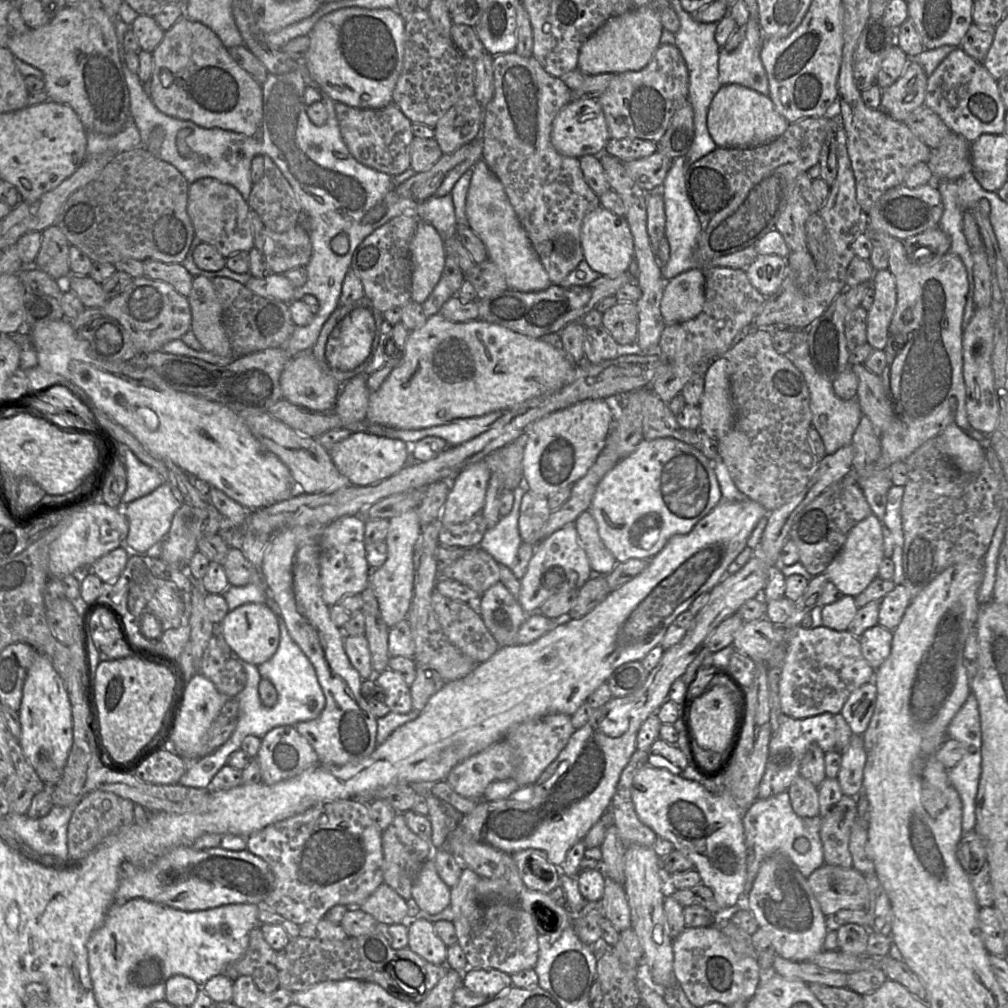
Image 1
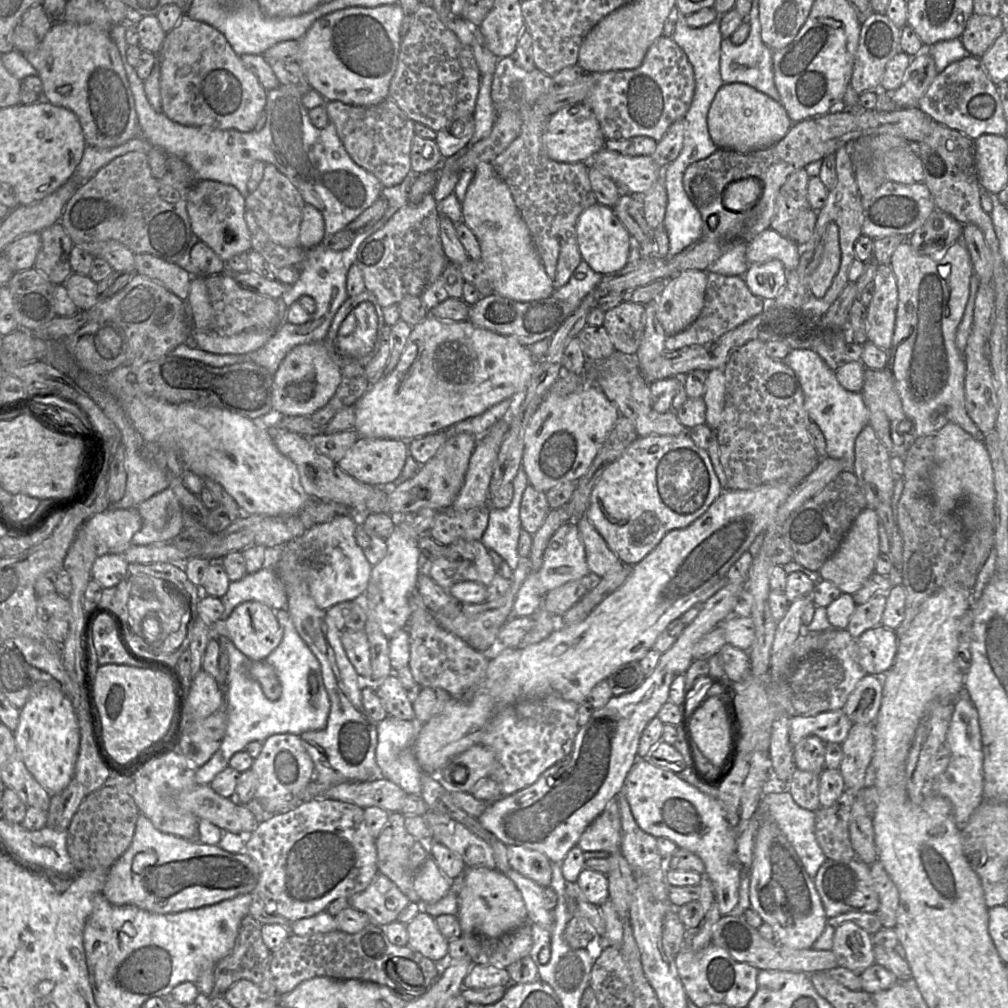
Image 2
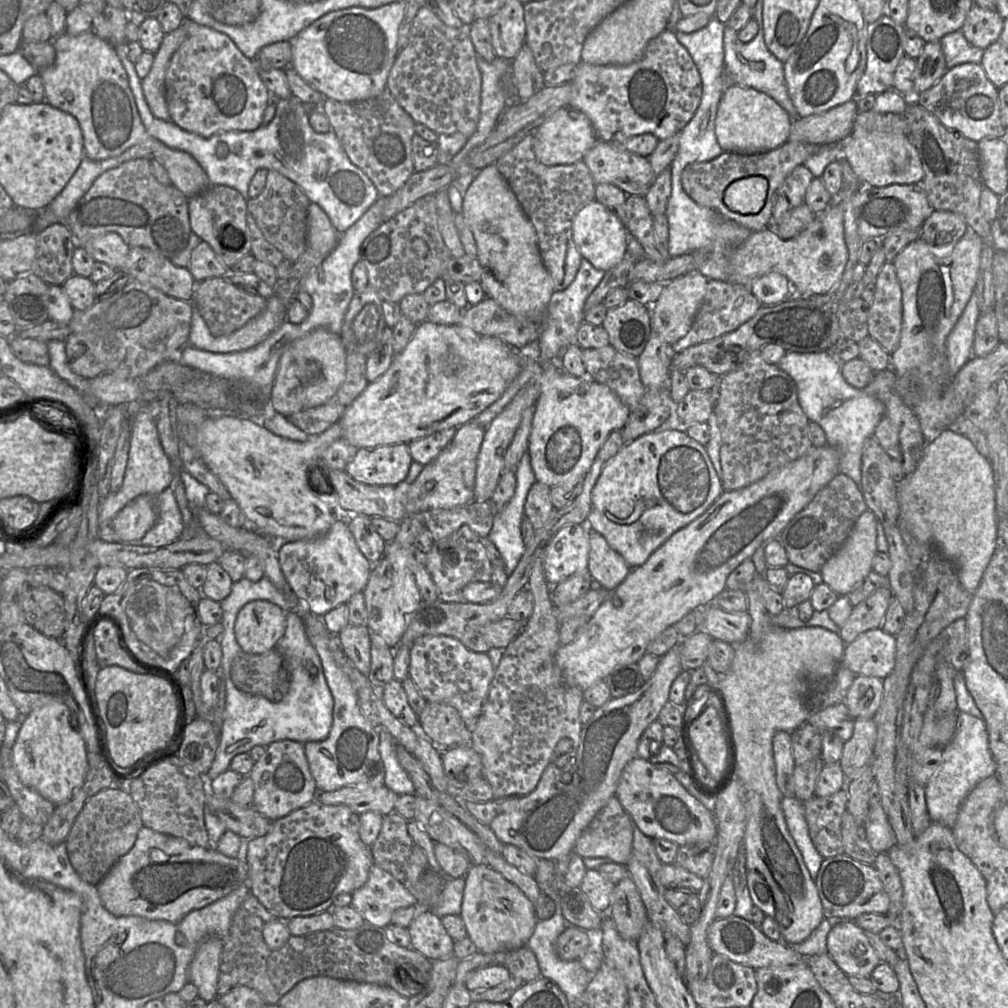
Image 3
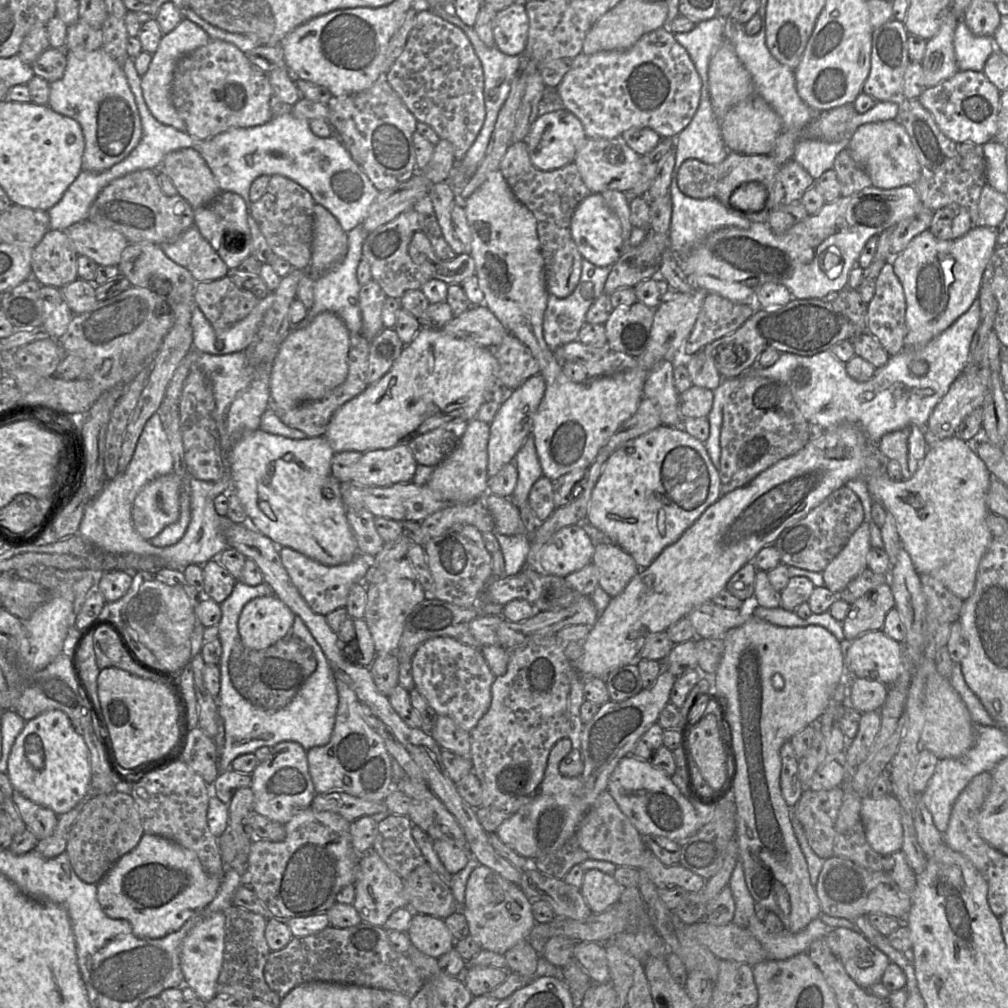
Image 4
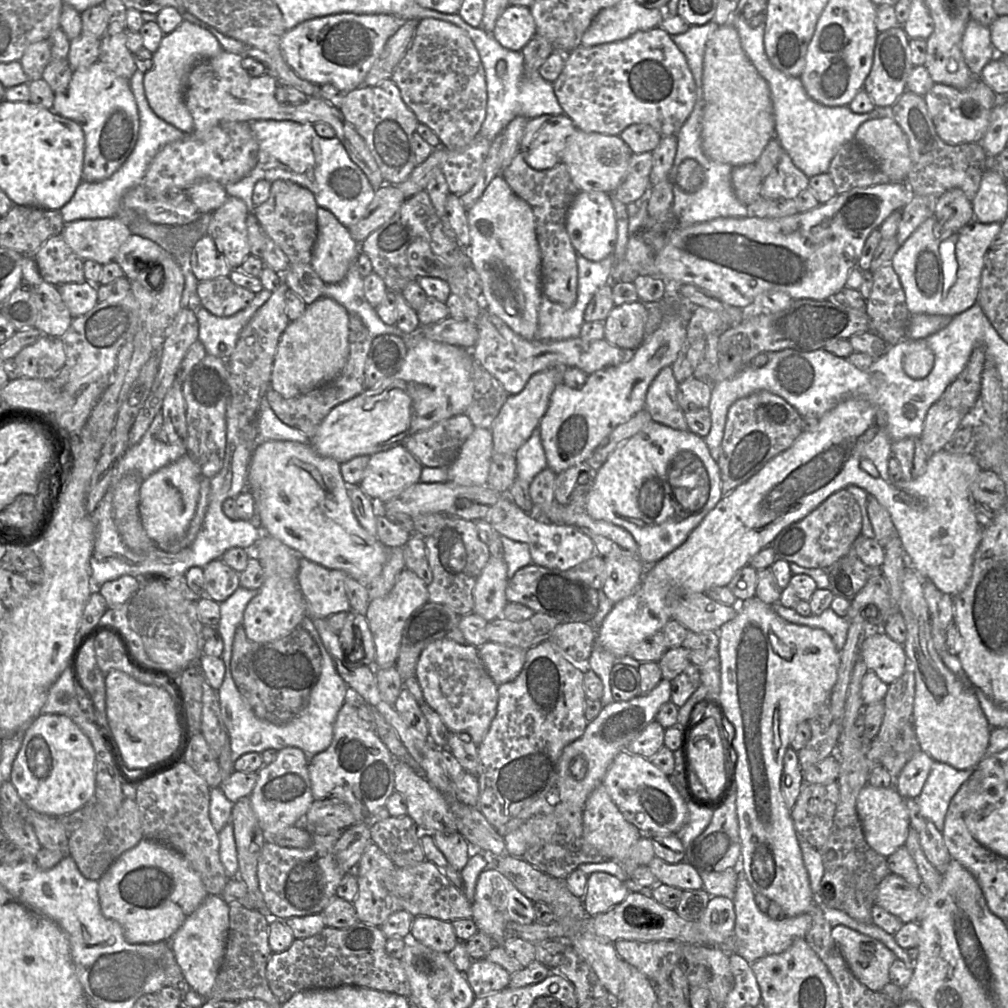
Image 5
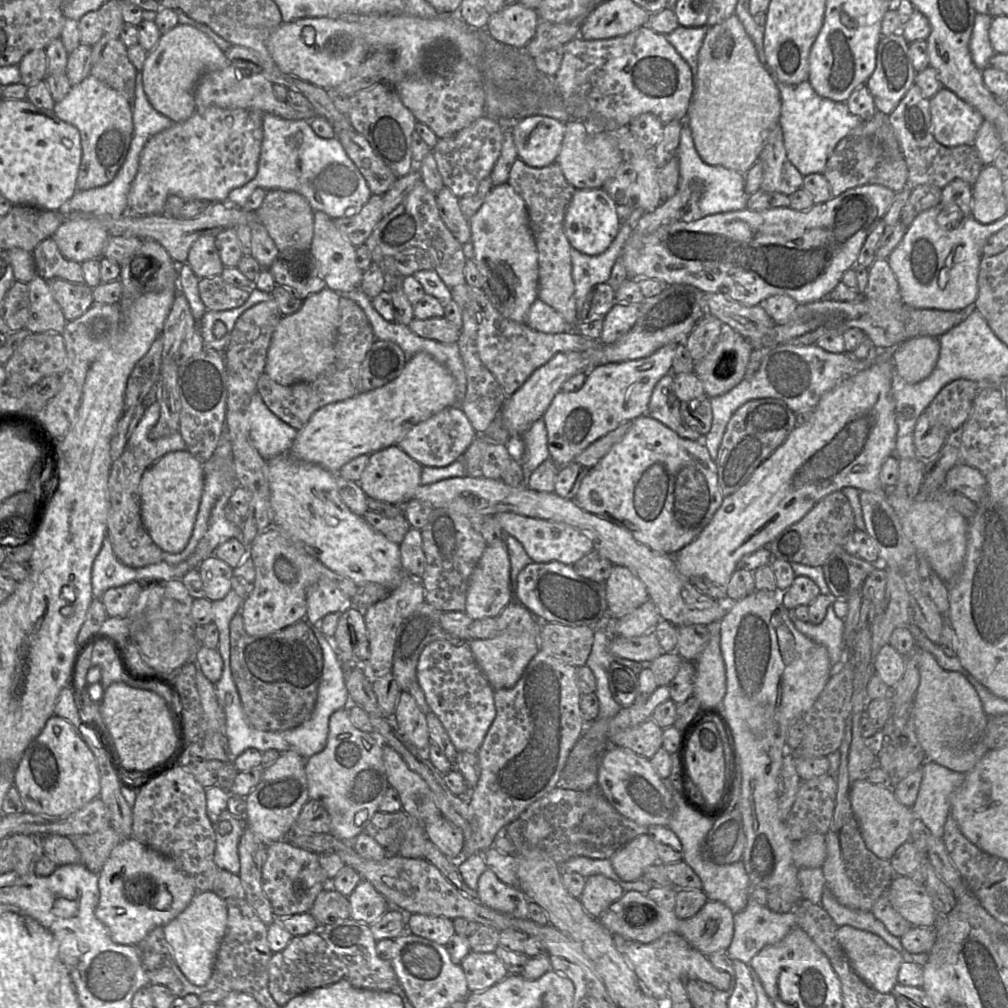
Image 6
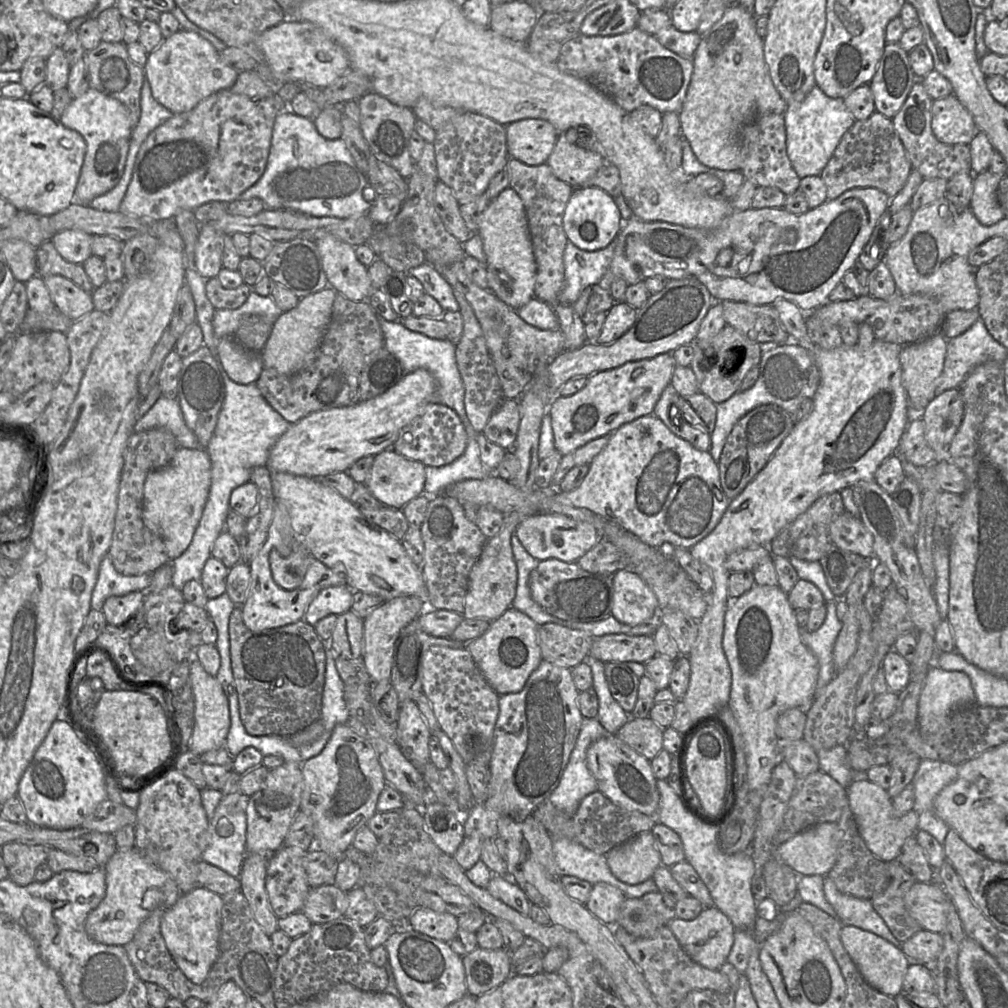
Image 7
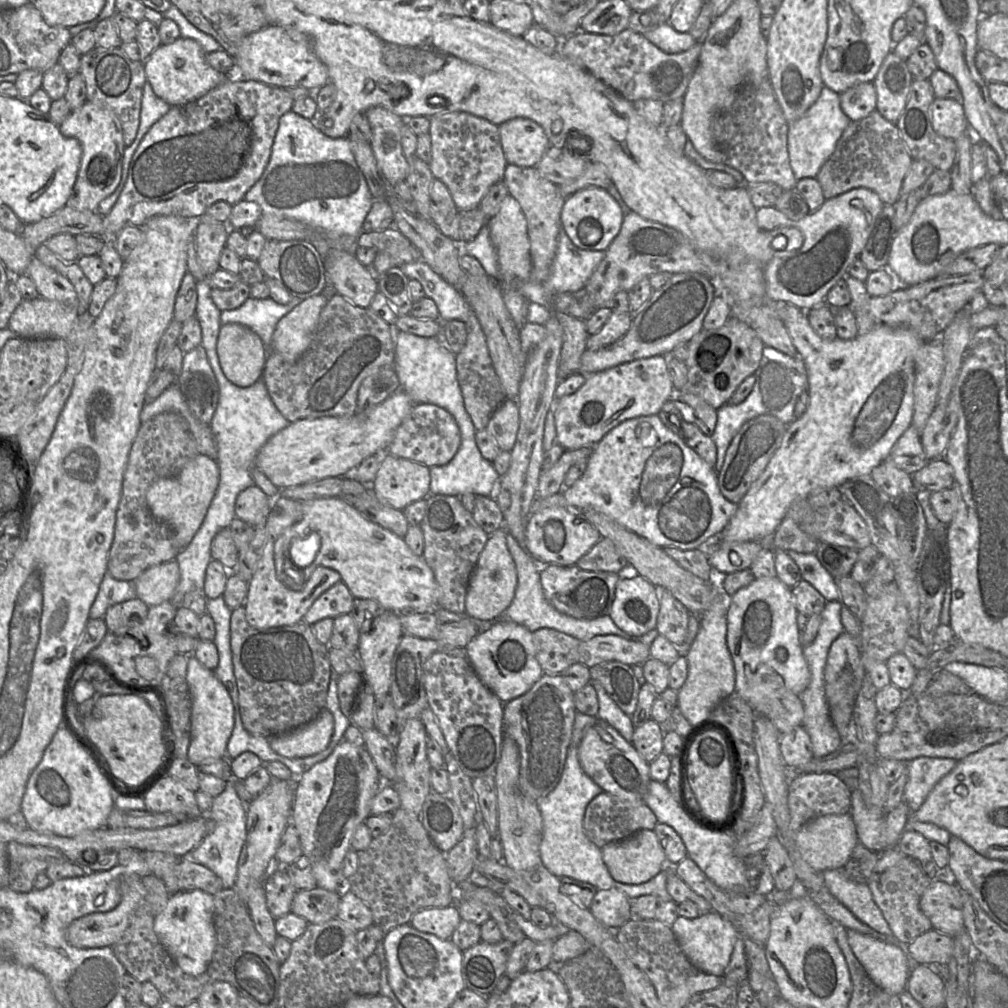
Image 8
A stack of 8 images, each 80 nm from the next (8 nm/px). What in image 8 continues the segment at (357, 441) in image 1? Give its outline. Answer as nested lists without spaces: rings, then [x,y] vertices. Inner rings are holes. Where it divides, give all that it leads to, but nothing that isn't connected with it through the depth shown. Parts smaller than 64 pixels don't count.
[[[384,452],[375,479],[369,486],[389,506],[403,510],[430,495],[430,470],[421,463]]]

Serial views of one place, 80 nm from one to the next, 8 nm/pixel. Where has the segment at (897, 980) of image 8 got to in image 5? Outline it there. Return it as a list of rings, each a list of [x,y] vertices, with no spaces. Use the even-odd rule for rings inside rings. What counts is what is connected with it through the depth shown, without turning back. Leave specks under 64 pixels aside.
[[[835,926],[831,937],[856,979],[872,991],[881,992],[889,983],[889,969],[897,959],[882,942],[852,930]]]

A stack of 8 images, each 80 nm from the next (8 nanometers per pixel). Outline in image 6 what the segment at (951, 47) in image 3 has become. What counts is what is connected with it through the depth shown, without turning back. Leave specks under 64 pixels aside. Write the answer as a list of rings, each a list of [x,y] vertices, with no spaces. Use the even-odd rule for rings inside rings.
[[[977,13],[974,19],[969,50],[972,61],[979,70],[984,70],[988,67],[991,58],[995,54],[989,39],[989,28],[992,18],[991,15]]]

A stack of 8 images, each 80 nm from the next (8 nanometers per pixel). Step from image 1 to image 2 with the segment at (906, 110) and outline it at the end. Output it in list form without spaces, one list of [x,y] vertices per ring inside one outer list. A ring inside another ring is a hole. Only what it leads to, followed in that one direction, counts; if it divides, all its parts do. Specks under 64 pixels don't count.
[[[924,45],[924,50],[912,57],[901,86],[894,91],[886,92],[898,108],[916,107],[937,76],[929,47]]]

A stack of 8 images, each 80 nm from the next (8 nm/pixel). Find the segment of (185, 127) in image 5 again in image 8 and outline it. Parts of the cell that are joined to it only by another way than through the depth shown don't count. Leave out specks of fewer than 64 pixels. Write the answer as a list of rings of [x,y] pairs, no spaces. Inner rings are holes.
[[[179,37],[170,44],[161,44],[144,63],[146,80],[154,93],[171,106],[192,102],[229,78],[206,62],[206,53],[201,45],[193,39]]]

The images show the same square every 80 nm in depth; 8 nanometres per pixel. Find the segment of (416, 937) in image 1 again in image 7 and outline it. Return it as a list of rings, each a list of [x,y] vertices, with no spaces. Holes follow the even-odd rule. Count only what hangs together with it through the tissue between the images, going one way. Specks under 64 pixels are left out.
[[[417,908],[408,918],[408,925],[412,930],[442,942],[450,941],[458,930],[456,916],[429,908]]]

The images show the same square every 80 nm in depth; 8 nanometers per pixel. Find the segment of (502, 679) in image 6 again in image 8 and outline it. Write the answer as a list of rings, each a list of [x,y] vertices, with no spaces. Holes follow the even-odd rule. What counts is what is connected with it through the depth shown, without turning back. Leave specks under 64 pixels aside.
[[[506,617],[495,620],[487,630],[479,632],[465,648],[479,679],[502,703],[525,694],[543,675],[536,658],[533,632]]]

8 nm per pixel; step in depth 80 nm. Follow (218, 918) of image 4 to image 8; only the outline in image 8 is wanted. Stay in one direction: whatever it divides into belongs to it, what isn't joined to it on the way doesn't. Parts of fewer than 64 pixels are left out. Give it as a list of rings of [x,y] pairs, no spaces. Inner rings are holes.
[[[199,889],[171,894],[165,908],[156,916],[153,929],[185,973],[192,976],[202,974],[211,962],[217,942],[213,895]]]

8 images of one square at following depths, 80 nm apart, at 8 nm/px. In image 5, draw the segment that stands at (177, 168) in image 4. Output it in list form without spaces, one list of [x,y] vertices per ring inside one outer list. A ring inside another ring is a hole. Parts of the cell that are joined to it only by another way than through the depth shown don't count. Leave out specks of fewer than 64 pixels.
[[[211,179],[196,182],[185,193],[202,215],[211,214],[222,206],[228,198],[224,186]]]

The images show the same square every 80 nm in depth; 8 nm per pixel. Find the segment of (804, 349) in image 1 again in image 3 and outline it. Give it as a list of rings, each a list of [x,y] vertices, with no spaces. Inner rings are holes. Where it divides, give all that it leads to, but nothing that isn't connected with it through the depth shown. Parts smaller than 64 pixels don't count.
[[[832,351],[786,352],[776,364],[786,372],[797,387],[798,402],[809,421],[817,423],[825,432],[827,444],[840,453],[839,472],[861,486],[863,445],[884,415],[884,404],[869,386],[857,389],[848,384],[841,373],[841,362]]]

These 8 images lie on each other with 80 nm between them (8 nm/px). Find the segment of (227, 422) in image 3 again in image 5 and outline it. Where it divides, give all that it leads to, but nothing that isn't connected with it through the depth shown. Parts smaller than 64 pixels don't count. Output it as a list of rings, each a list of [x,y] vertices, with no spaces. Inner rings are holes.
[[[260,441],[255,447],[247,471],[246,490],[255,501],[264,533],[296,550],[302,557],[327,569],[344,571],[349,577],[369,583],[378,577],[388,558],[388,550],[377,537],[370,535],[357,520],[340,473],[340,463],[319,455],[309,442]]]

